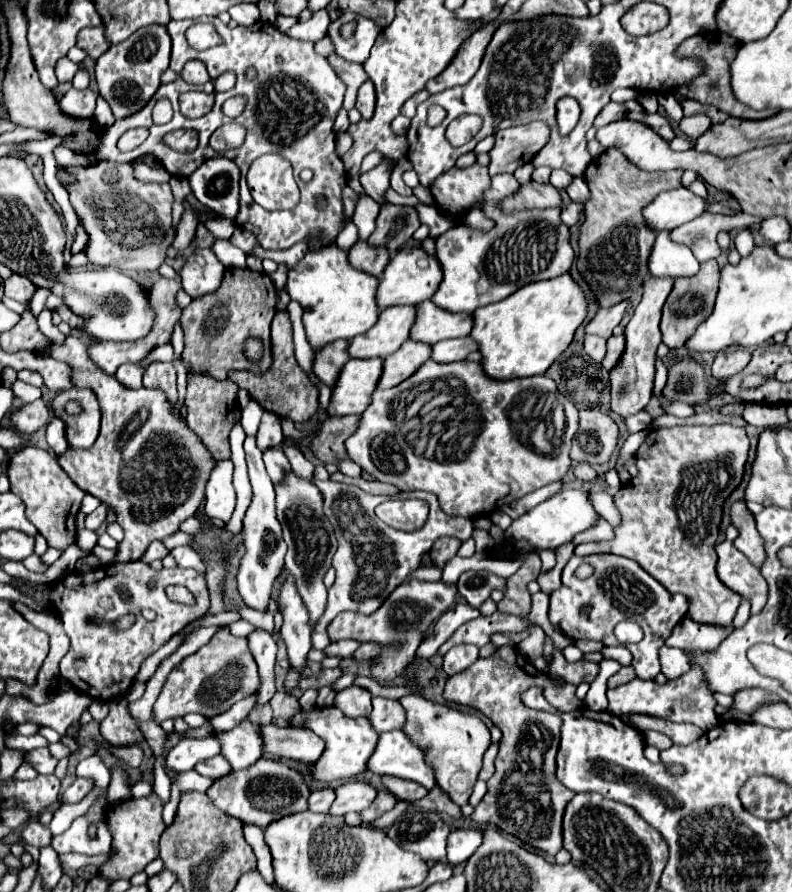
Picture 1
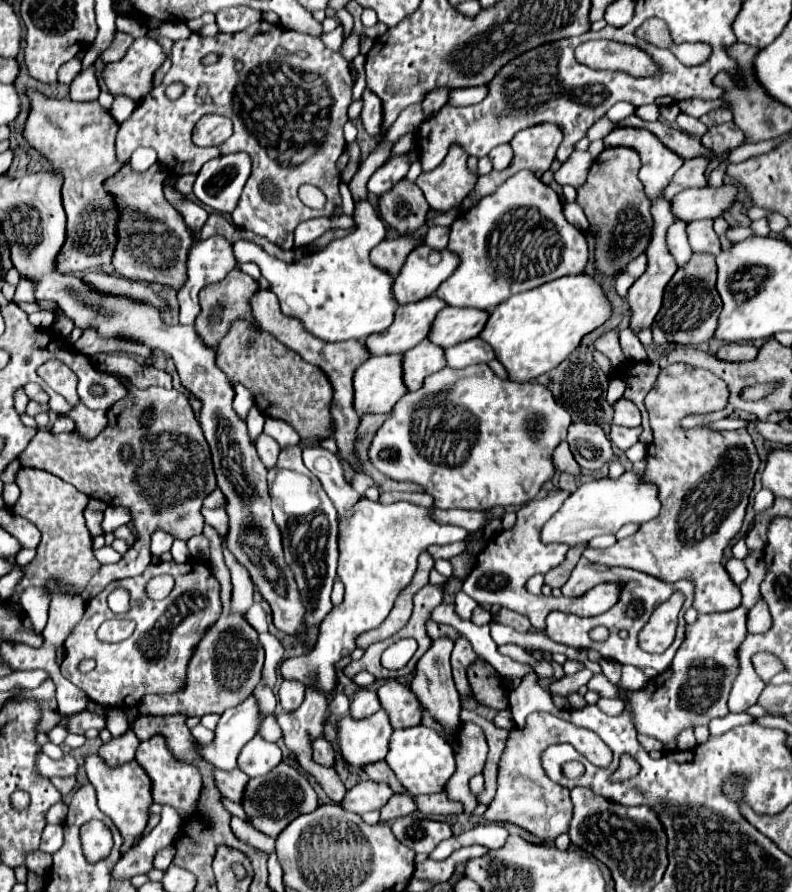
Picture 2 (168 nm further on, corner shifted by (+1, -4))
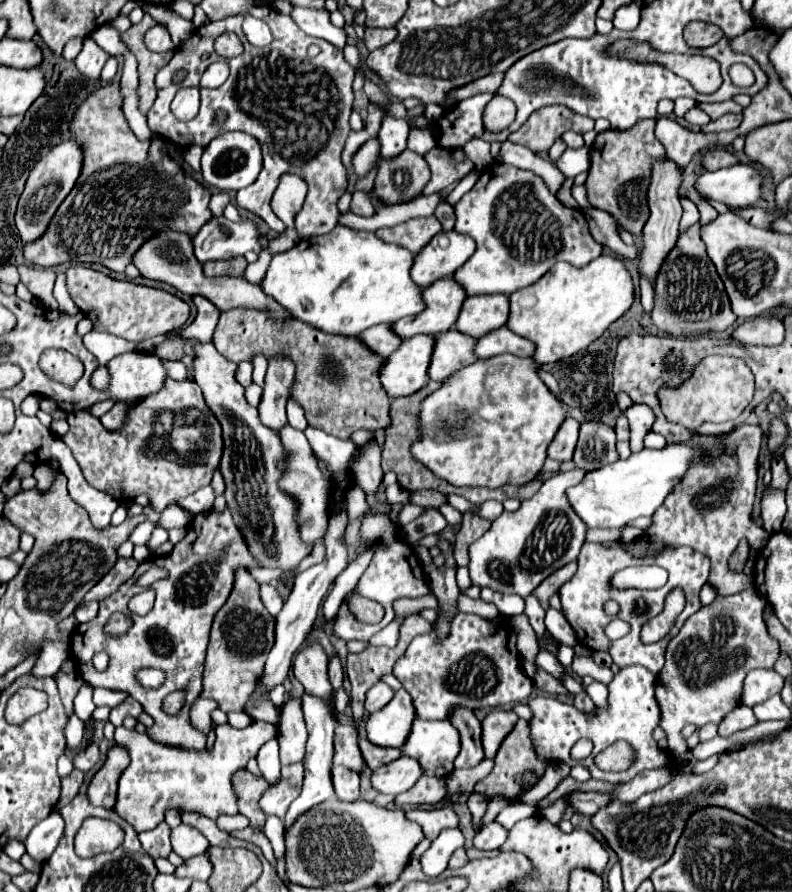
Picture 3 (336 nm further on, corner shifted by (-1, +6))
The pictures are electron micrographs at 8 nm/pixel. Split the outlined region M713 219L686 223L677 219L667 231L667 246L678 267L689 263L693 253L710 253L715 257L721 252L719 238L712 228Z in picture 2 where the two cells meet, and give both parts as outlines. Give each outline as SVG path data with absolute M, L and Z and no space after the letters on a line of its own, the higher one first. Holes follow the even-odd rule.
M713 219L687 223L687 238L693 253L710 253L715 257L721 252L719 238L712 228Z
M677 219L667 231L667 246L678 267L685 266L692 257L693 250L687 238L687 223Z

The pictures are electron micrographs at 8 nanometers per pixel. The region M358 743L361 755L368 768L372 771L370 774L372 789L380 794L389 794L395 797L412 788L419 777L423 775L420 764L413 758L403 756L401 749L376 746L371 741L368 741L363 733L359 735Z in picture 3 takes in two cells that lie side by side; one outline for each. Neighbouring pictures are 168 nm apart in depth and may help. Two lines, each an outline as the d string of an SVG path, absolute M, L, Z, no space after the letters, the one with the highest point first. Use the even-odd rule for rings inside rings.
M363 733L359 735L358 743L361 755L371 771L402 756L401 749L376 746L371 741L368 741Z
M402 755L373 770L370 774L370 784L376 792L395 797L412 788L421 775L423 773L420 764L413 758Z

